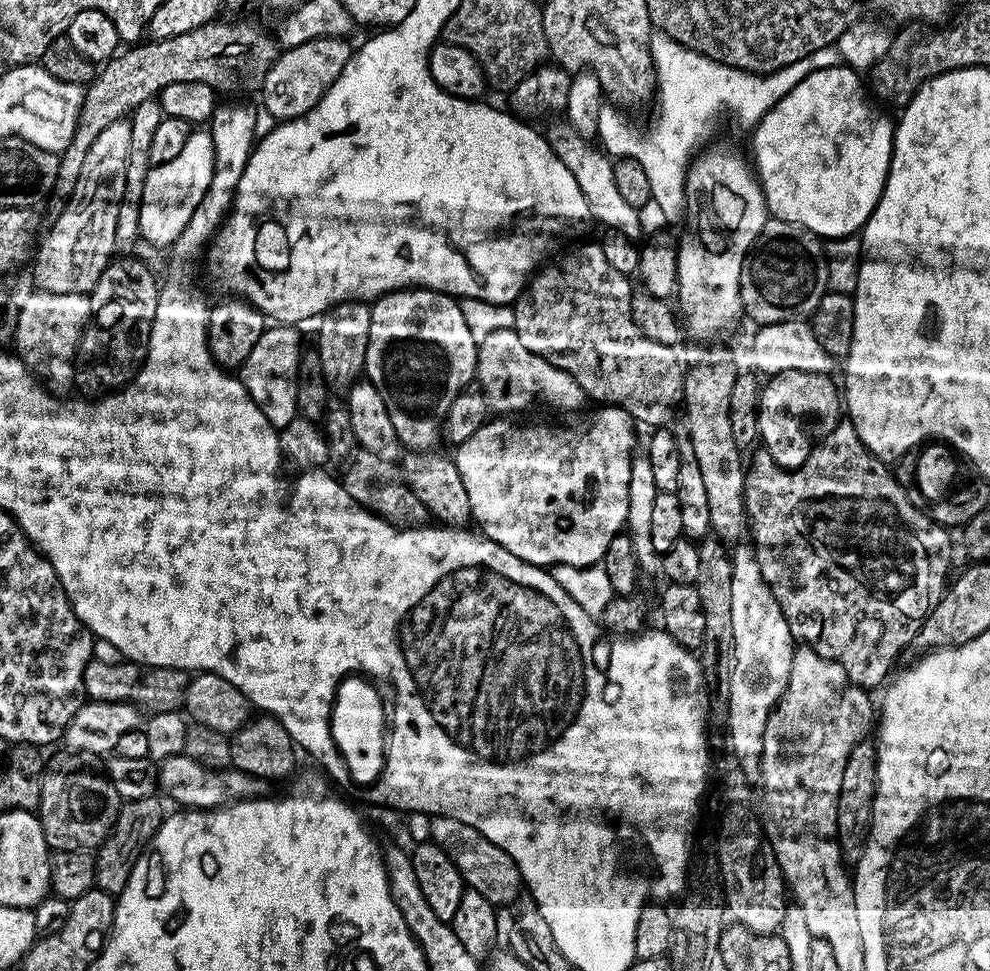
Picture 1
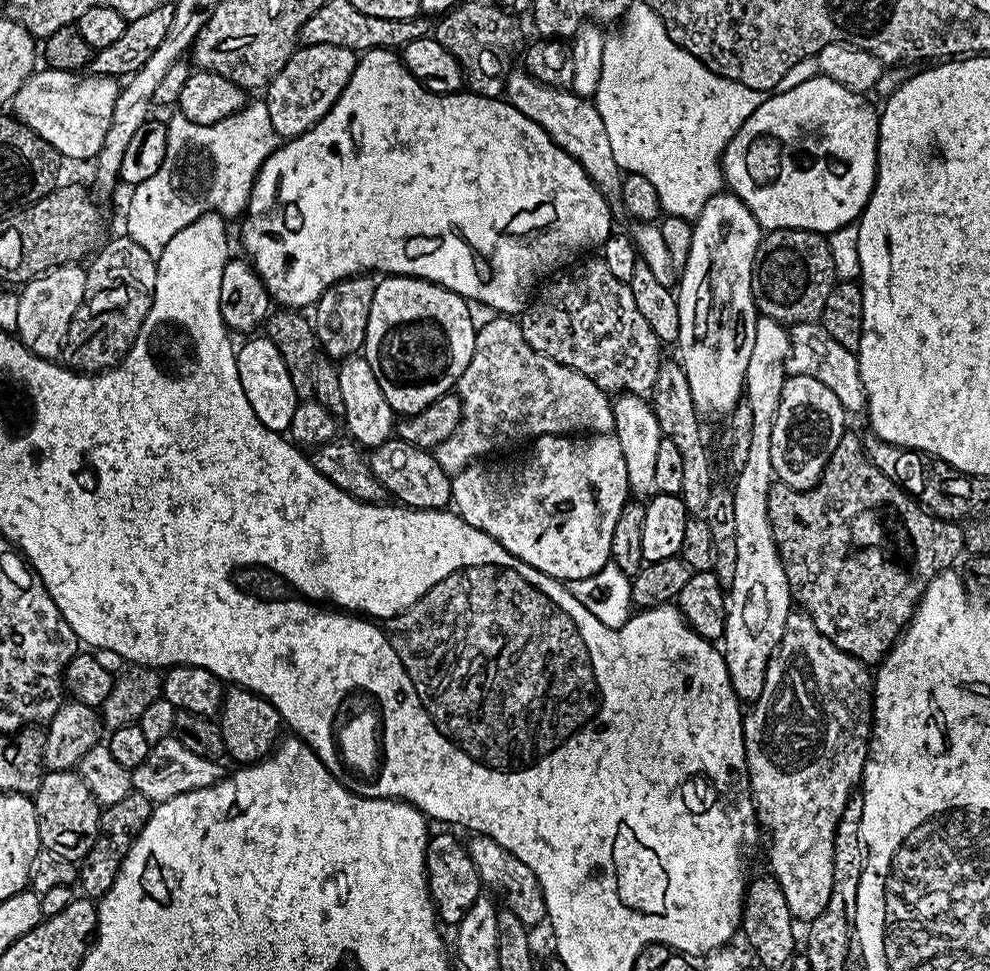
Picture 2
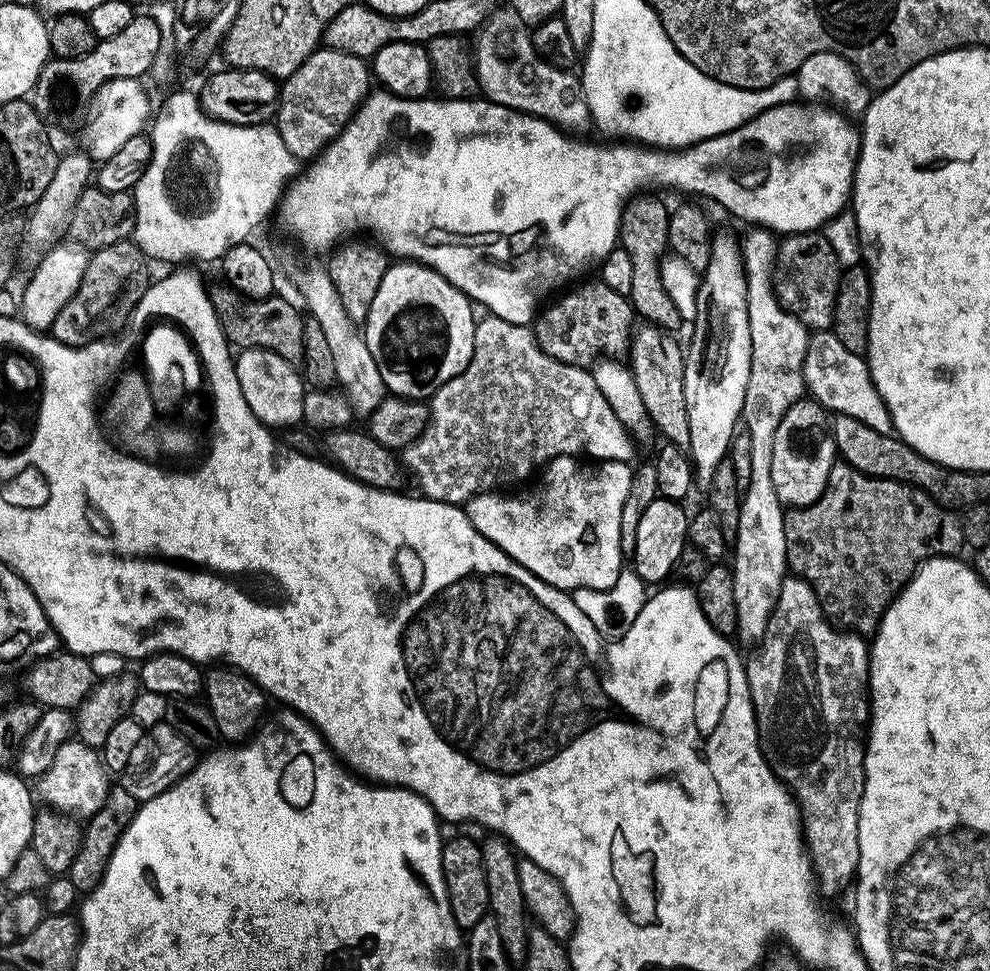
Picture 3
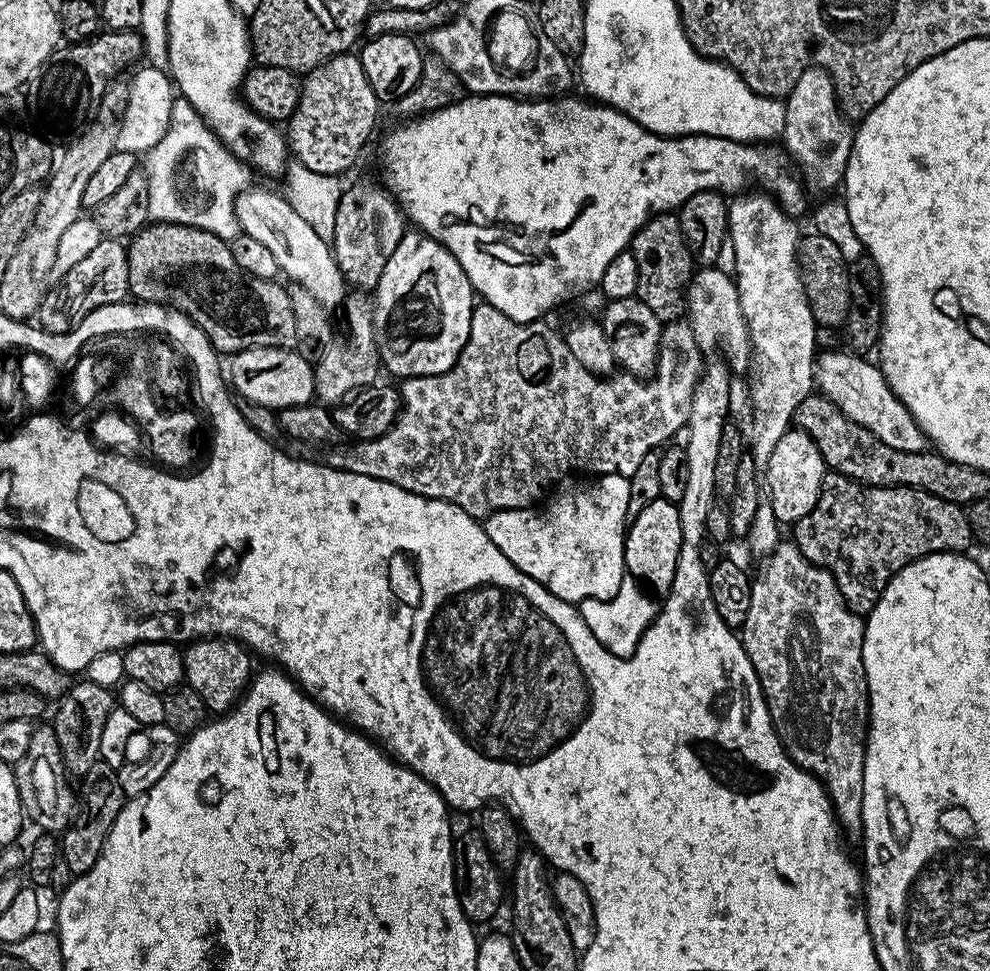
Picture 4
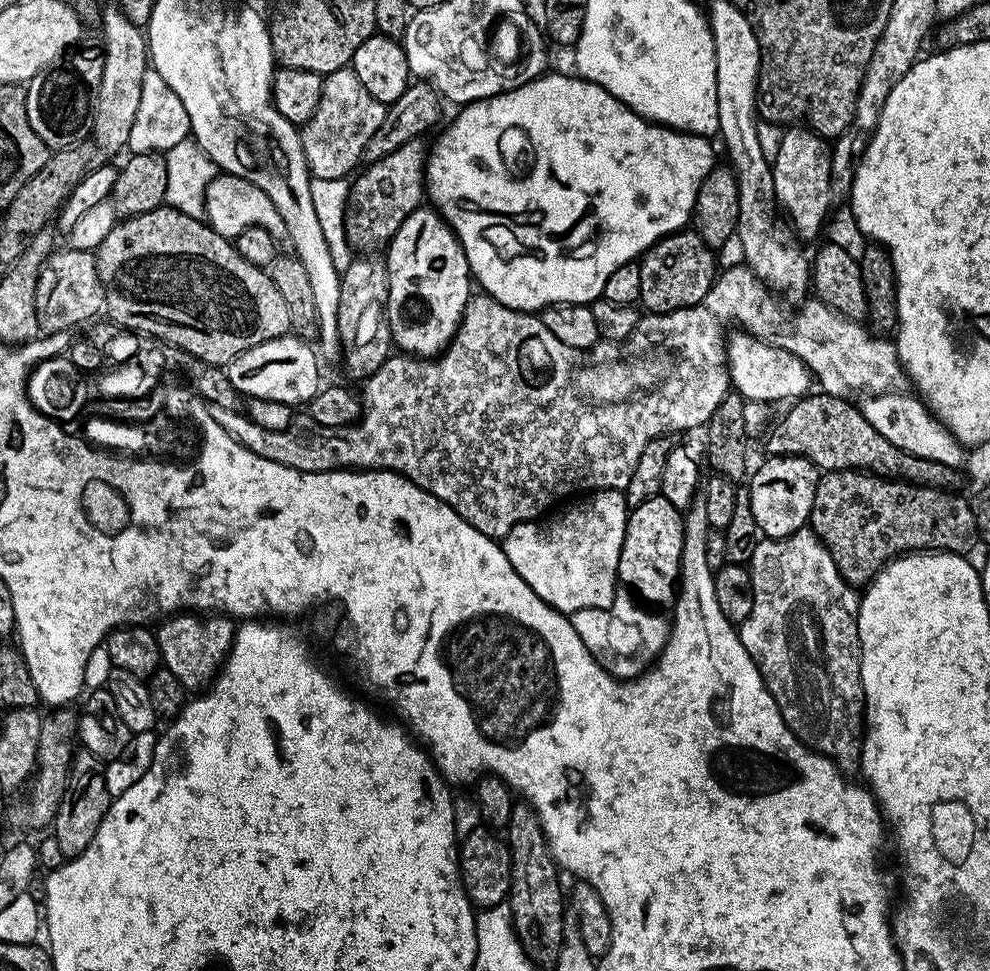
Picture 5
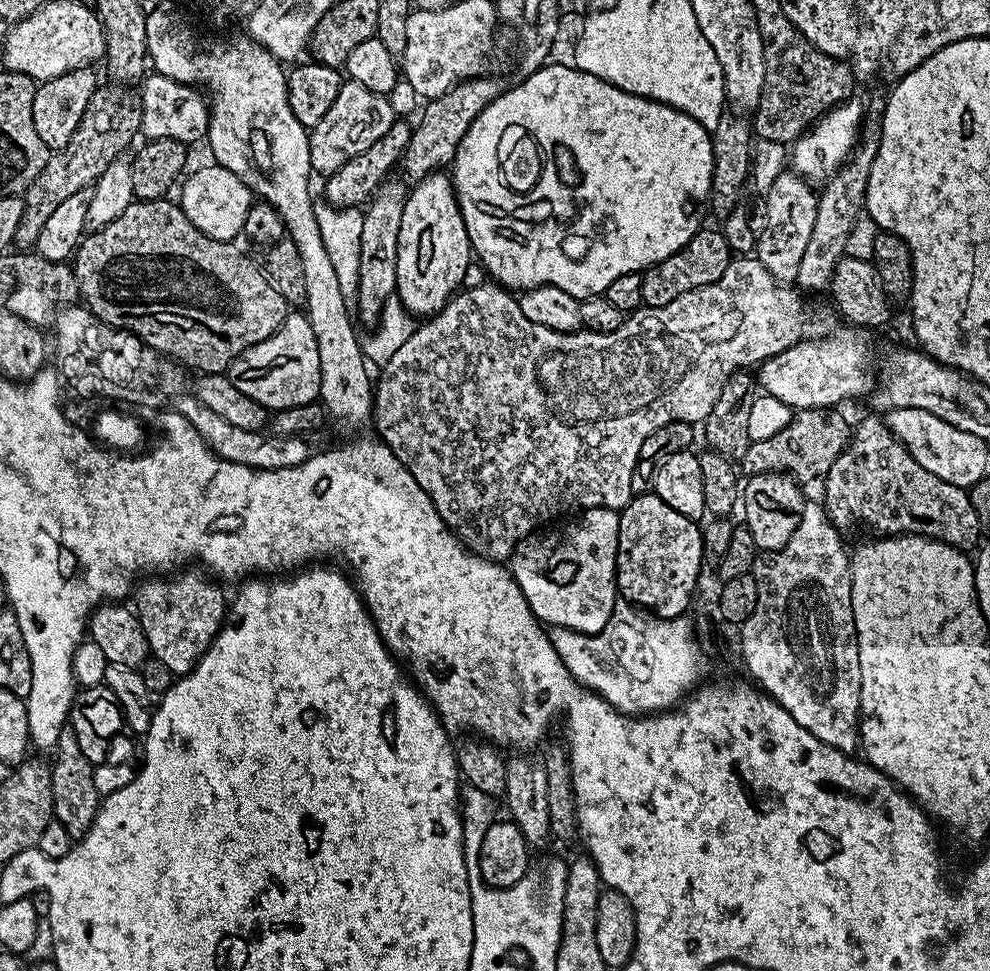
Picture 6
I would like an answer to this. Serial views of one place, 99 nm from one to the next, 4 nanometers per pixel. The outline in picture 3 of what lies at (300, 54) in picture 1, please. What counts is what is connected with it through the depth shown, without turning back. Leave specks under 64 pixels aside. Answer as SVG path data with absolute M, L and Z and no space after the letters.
M323 46L312 52L310 58L306 58L306 62L302 62L302 66L294 70L294 74L283 77L280 84L280 104L276 107L274 126L282 142L286 142L286 150L290 150L290 154L300 162L308 162L319 156L324 147L334 137L339 136L340 131L347 126L356 109L368 95L370 91L368 80L370 81L369 65L354 54L346 54L337 48Z

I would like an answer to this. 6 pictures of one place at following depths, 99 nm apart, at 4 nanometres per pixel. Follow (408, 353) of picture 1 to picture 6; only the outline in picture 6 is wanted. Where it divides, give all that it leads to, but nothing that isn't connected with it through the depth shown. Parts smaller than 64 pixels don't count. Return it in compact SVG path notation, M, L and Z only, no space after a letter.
M437 170L419 181L404 200L402 230L398 230L395 295L413 317L431 318L465 283L468 263L473 260L472 243L456 201L452 177Z

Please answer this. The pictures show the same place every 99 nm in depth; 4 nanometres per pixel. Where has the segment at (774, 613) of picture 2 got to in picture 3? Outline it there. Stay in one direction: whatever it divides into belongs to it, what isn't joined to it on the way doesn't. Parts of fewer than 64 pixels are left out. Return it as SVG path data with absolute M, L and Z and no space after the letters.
M752 226L747 229L749 232L742 236L742 255L744 258L744 275L748 281L748 313L750 314L750 336L752 338L752 361L750 362L750 386L746 386L746 402L744 403L744 414L742 417L743 427L751 439L751 475L750 484L747 489L742 492L742 499L740 501L740 513L738 514L738 530L734 537L734 556L736 552L736 561L731 561L730 567L732 569L732 577L734 578L734 602L738 606L738 626L736 627L739 639L744 639L746 643L755 645L757 642L763 640L764 631L770 622L773 612L776 611L776 599L782 590L782 582L789 575L790 569L788 566L788 555L786 554L786 530L784 529L784 517L786 515L786 508L780 503L778 494L775 493L775 484L771 477L771 459L774 453L774 434L778 430L779 423L782 418L786 418L786 412L790 410L796 402L802 399L805 395L806 389L804 387L804 359L808 353L808 341L810 339L809 329L805 328L802 321L794 314L790 314L783 305L780 304L779 298L776 296L776 289L772 287L772 271L776 268L776 250L778 247L778 240L773 233L769 232L767 228L759 226Z

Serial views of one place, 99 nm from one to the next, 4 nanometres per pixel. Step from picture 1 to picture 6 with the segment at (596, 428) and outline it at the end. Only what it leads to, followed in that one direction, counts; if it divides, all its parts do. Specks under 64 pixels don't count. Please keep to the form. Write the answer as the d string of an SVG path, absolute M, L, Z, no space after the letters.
M586 508L564 529L556 528L545 536L533 534L522 540L510 557L510 571L518 582L530 610L545 625L571 628L573 632L601 632L616 608L616 547L620 512L615 508Z

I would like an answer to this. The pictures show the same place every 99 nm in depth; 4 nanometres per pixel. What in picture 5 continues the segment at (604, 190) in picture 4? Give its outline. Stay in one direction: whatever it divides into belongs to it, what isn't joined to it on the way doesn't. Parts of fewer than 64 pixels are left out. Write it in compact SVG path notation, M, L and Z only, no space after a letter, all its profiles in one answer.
M555 70L549 71L543 76L539 76L537 80L531 80L530 83L524 84L521 88L515 88L509 92L503 92L497 96L492 96L488 100L477 100L474 104L465 104L459 109L460 112L452 120L452 125L441 134L436 140L436 145L431 145L430 151L426 156L426 196L434 205L437 212L444 217L444 221L452 227L452 233L458 237L460 244L464 247L464 253L468 259L469 273L477 285L480 284L487 295L492 296L498 302L502 302L502 306L512 308L516 312L539 313L541 310L551 308L554 304L586 304L591 305L592 301L601 299L604 295L604 287L606 286L606 278L610 278L610 274L614 274L614 270L618 270L618 266L626 266L633 263L637 258L643 256L644 252L652 244L657 244L664 236L668 236L672 232L679 232L691 221L692 207L696 201L698 194L698 186L706 178L706 174L710 174L710 170L714 166L712 160L712 148L707 139L702 136L693 136L690 132L682 132L675 128L665 128L663 124L649 122L644 117L639 116L634 110L630 110L621 100L614 98L614 94L610 94L606 90L602 90L602 86L598 86L594 82L585 80L579 74L571 74L572 76L563 76Z

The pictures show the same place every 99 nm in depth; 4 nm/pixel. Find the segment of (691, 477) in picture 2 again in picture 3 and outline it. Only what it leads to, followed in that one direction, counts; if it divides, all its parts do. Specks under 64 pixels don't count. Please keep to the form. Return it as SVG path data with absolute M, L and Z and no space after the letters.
M647 322L641 323L632 333L630 367L638 394L646 406L651 423L656 423L663 439L670 444L688 450L691 446L690 418L686 414L686 386L684 385L685 349L680 348L673 333Z

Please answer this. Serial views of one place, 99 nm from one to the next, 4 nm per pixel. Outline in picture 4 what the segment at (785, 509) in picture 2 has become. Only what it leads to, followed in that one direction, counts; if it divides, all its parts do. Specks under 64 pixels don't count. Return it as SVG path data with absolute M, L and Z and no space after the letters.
M833 471L827 473L821 484L817 504L794 524L792 530L791 539L801 554L811 564L827 568L842 598L848 603L848 609L857 614L872 612L890 578L906 565L935 552L964 554L969 551L968 547L974 544L968 513L961 505L946 502L921 488L873 488L871 484L862 484Z

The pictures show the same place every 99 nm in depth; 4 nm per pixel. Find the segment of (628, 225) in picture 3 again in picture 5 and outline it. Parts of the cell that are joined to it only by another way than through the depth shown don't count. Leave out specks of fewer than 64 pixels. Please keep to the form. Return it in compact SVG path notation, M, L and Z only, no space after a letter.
M681 230L664 236L657 244L650 245L643 256L639 257L642 274L639 303L649 313L673 312L679 308L700 304L716 283L716 256L714 249L706 246L706 242L702 242L702 238L694 230Z

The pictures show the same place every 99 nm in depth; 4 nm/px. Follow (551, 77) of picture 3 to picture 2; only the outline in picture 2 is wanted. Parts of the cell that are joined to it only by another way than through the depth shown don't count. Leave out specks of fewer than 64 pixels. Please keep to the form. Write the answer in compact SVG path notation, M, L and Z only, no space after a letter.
M527 70L509 71L506 76L506 99L513 104L530 122L538 122L546 134L550 134L553 142L562 149L586 174L605 198L616 198L620 194L622 171L614 162L606 125L602 123L602 114L598 114L595 103L591 99L579 96L567 88L555 88L543 84L533 78Z

